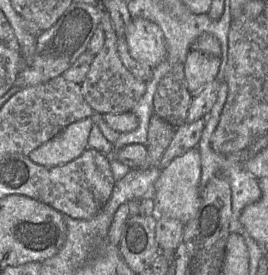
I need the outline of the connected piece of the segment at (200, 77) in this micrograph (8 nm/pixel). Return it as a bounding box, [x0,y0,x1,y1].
[184,33,220,96]

